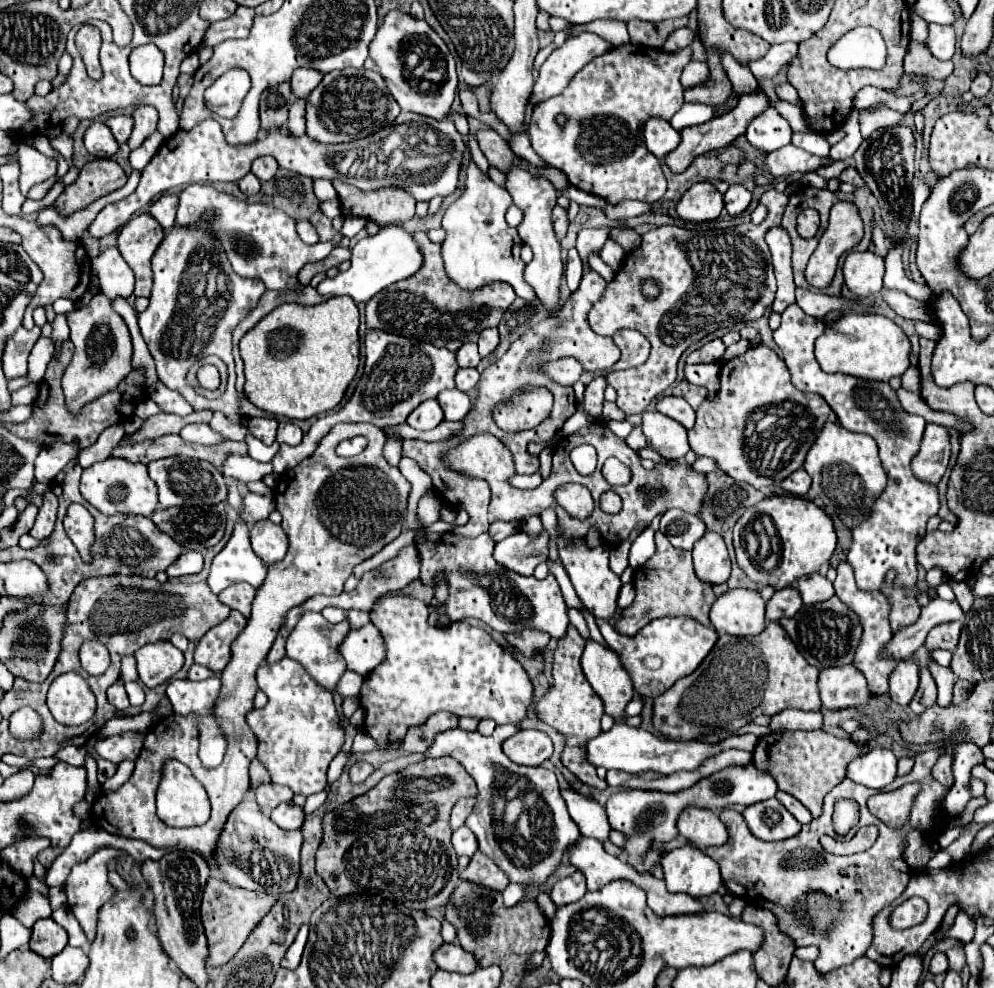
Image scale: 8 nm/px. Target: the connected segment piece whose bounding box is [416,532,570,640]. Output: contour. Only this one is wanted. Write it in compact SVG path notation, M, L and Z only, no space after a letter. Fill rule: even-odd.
M446 532L446 540L440 534L428 534L420 538L416 546L418 554L422 556L420 580L424 584L434 586L434 574L438 570L446 572L446 582L450 584L446 612L452 622L460 618L478 618L502 634L518 632L524 628L536 628L546 630L556 640L566 636L570 624L566 614L568 608L556 578L548 574L544 580L536 580L534 576L526 578L502 566L496 568L496 562L492 558L494 540L488 534L482 534L478 538L462 538ZM486 576L492 576L492 590L480 582Z

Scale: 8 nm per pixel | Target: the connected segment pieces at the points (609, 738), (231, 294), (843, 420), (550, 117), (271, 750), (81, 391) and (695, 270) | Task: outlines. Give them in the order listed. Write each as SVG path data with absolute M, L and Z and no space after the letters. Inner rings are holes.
M616 722L608 732L600 732L596 738L592 738L586 744L586 758L592 766L602 766L606 770L622 770L630 774L640 774L646 770L654 770L660 774L674 774L680 770L696 770L702 766L708 758L720 754L722 750L730 748L753 752L759 738L753 733L732 735L718 744L708 744L700 740L690 742L670 742L664 740L648 730L642 728L630 728L624 722Z
M206 212L192 226L174 226L158 250L152 256L154 286L150 294L150 306L138 314L140 332L154 358L160 380L178 390L194 410L222 412L230 422L242 422L240 398L236 392L236 372L232 356L232 332L242 318L246 318L260 302L266 286L258 278L242 278L234 274L226 250L216 244L218 238L212 232L212 216ZM216 354L228 366L228 388L218 400L208 400L196 394L186 384L186 372L192 360Z
M792 304L782 312L782 324L780 324L778 330L774 330L774 342L782 350L782 358L784 358L786 366L788 366L790 374L792 374L792 384L802 392L820 394L828 402L828 406L836 412L836 416L840 418L840 424L846 430L870 434L878 442L880 460L882 460L882 466L884 466L884 470L888 474L888 486L886 486L884 494L878 496L878 502L874 502L872 514L868 516L868 520L864 520L860 526L856 526L852 530L854 542L852 542L852 546L848 550L848 562L854 568L854 576L856 576L856 582L858 582L860 590L882 592L882 588L886 586L886 574L890 570L896 572L896 576L892 580L892 588L912 590L916 586L916 546L926 534L926 522L934 514L938 514L938 508L940 508L940 504L938 504L938 488L936 486L926 486L924 482L918 482L914 478L912 470L910 470L910 460L918 452L918 442L920 442L920 438L924 434L926 420L906 414L898 406L896 392L894 392L894 414L892 414L892 388L890 388L888 382L866 382L866 380L860 380L860 378L850 378L846 374L826 374L826 372L822 372L818 362L816 362L816 356L814 356L814 342L822 334L824 334L822 320L804 314L798 304Z
M624 44L612 48L608 54L594 58L568 82L562 94L552 96L534 106L528 136L534 152L548 164L562 170L570 184L583 191L596 194L611 204L623 200L658 202L666 194L666 178L660 168L660 160L654 158L644 146L642 122L648 118L670 120L684 104L680 72L686 62L690 62L692 50L682 48L676 54L666 54L656 48Z
M288 656L272 666L262 664L256 680L260 690L268 696L264 708L250 710L246 716L250 730L258 738L258 760L264 764L274 784L288 786L294 794L310 796L322 792L328 764L344 746L344 728L332 694L318 688L316 682L302 672L302 666Z
M98 292L86 308L76 308L66 314L70 326L70 340L74 344L74 358L64 372L62 388L70 410L78 412L86 402L98 398L106 390L118 386L132 370L132 338L122 316L112 308L106 294Z
M768 190L760 196L760 204L768 208L768 216L760 226L740 224L726 230L686 230L680 226L652 228L642 236L640 248L626 254L622 270L618 270L606 294L592 306L588 322L596 334L612 336L620 328L634 328L652 344L646 364L606 374L608 384L618 392L616 406L622 408L626 416L642 414L650 400L676 380L676 364L682 352L716 326L710 322L710 316L718 316L720 312L722 328L732 328L736 322L758 320L772 306L776 280L772 276L770 250L764 242L764 234L768 228L780 224L788 196ZM646 280L656 280L660 288L656 298L644 296L642 284Z

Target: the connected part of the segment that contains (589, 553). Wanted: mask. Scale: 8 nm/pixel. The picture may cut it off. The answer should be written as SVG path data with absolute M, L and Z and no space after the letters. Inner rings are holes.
M558 536L558 548L560 548L560 560L576 588L578 598L582 600L582 604L598 618L608 622L610 618L614 618L616 610L618 610L618 592L620 592L620 578L610 570L608 566L608 548L606 546L596 546L596 548L588 548L584 540L574 542L572 546L566 546L566 540Z

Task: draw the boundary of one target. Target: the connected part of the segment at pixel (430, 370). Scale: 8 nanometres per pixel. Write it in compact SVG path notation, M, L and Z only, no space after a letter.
M368 330L366 334L366 368L360 378L350 402L338 412L320 416L308 434L304 434L298 446L282 444L278 454L272 460L274 474L284 474L294 468L298 462L308 458L312 450L318 446L320 438L328 434L328 430L338 422L370 422L378 428L388 428L402 424L408 414L418 406L418 402L436 398L438 392L446 388L454 388L454 374L458 370L456 354L446 348L436 348L428 342L414 342L412 338L402 338L396 334L388 334L382 330Z

